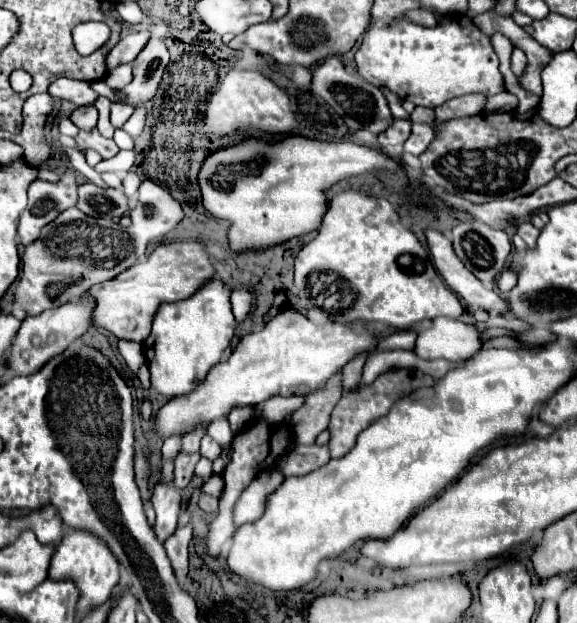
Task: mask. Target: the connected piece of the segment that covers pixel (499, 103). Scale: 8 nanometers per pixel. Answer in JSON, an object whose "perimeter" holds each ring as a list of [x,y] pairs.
{"perimeter":[[[500,92],[486,100],[484,112],[508,112],[508,110],[516,110],[516,108],[518,108],[518,98],[510,92]]]}

